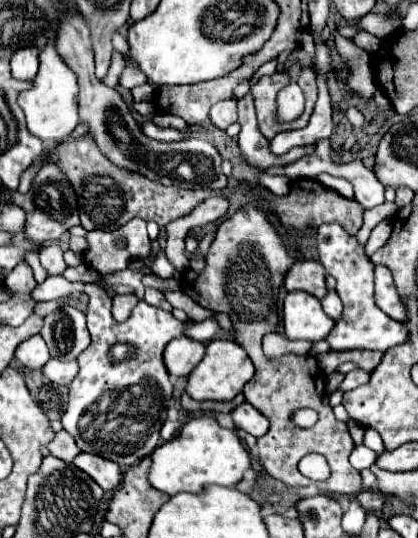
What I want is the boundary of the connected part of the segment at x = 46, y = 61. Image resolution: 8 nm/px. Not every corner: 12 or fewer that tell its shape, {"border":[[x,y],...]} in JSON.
{"border":[[40,50],[18,98],[30,134],[64,140],[78,126],[76,74]]}

